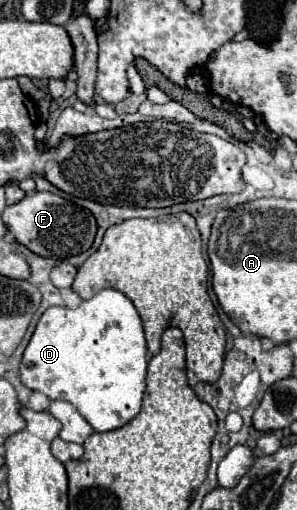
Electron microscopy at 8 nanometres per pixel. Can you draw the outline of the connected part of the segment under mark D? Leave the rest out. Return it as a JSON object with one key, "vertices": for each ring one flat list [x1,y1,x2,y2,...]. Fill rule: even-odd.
{"vertices":[[103,289,77,309,49,307,33,331,19,373,29,389,73,403,95,431,123,427,141,411,147,375,147,343,135,305,121,291]]}

